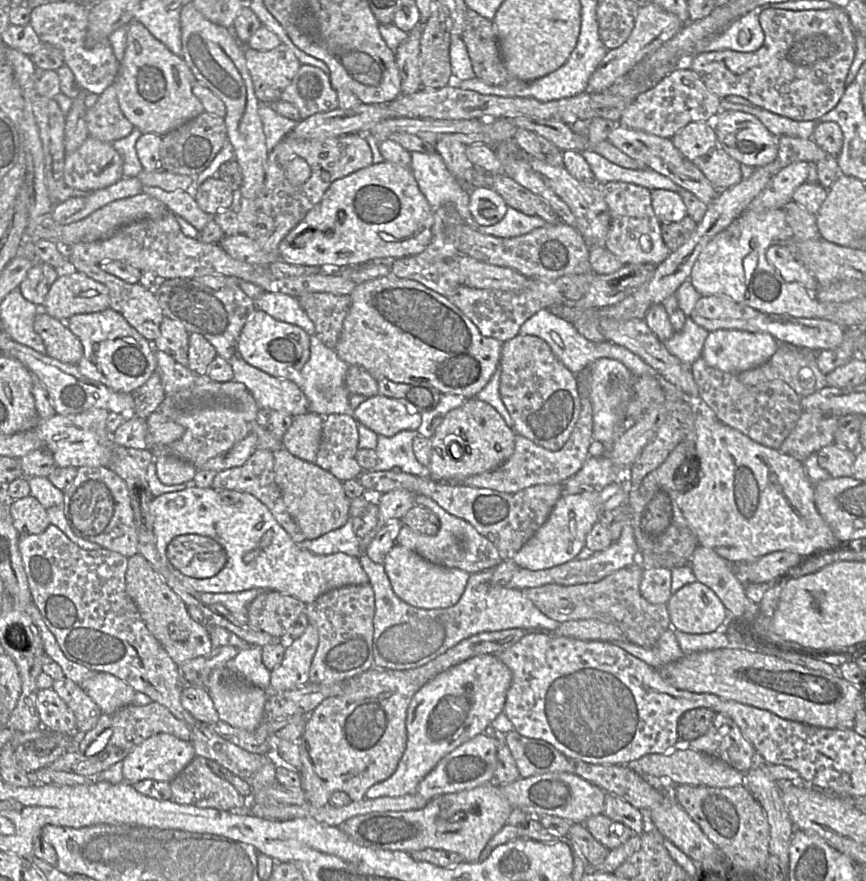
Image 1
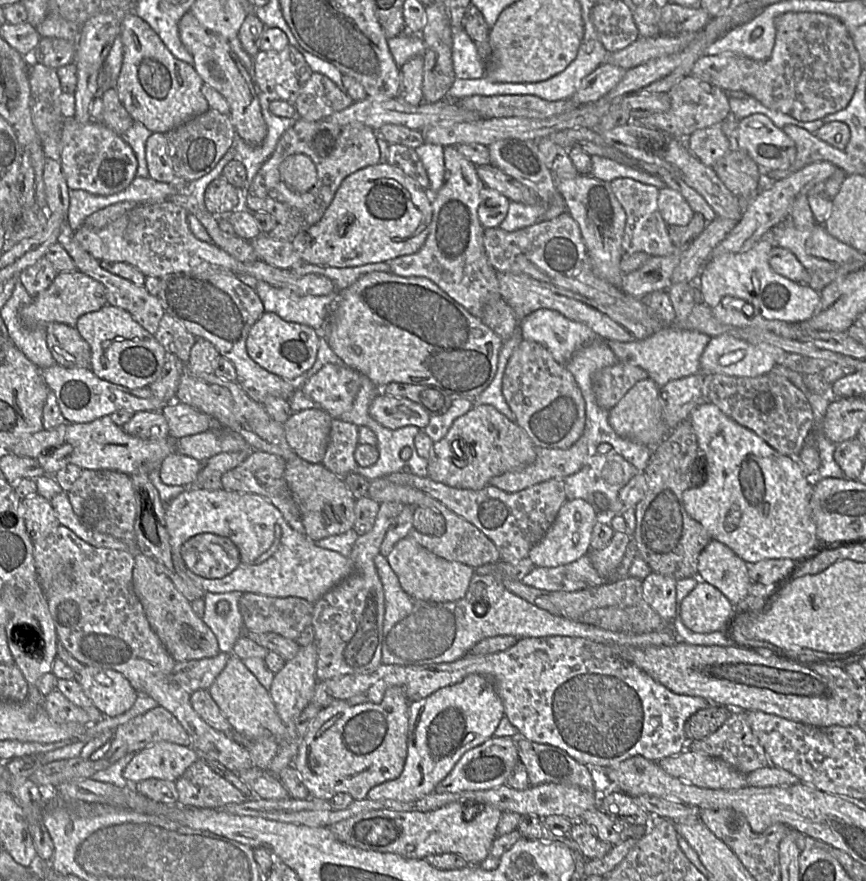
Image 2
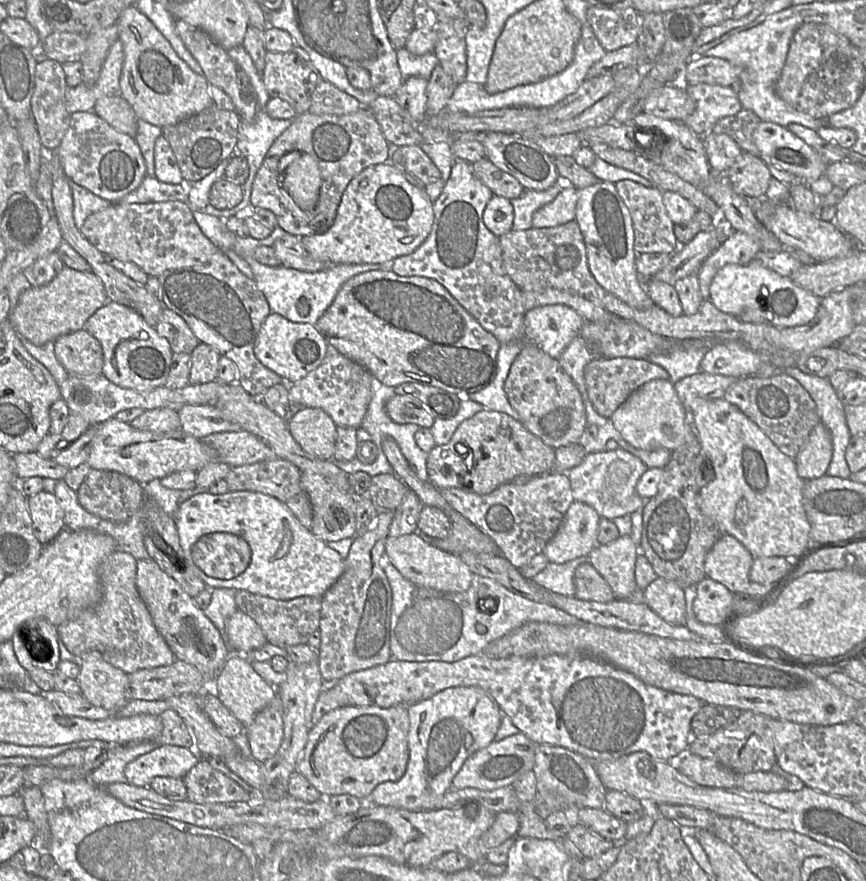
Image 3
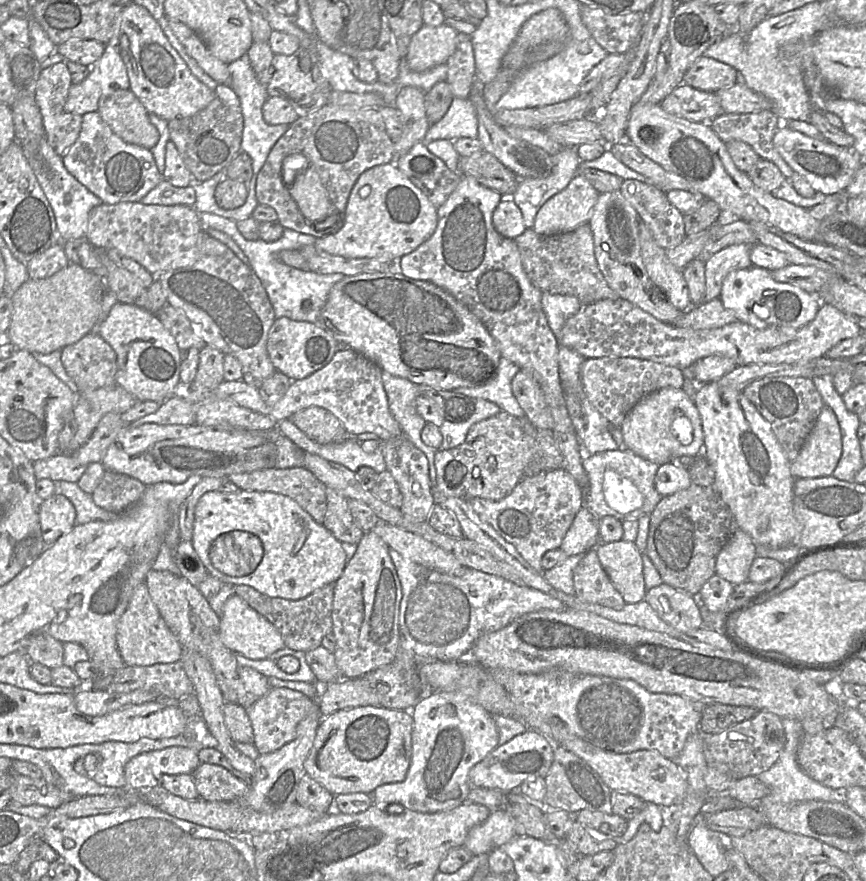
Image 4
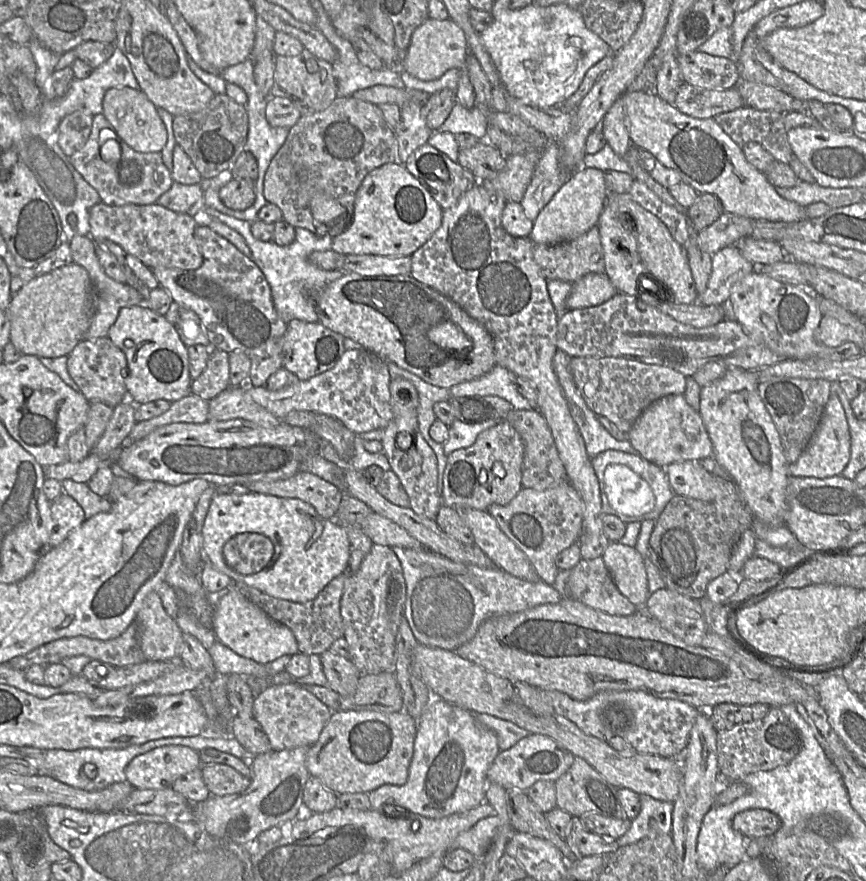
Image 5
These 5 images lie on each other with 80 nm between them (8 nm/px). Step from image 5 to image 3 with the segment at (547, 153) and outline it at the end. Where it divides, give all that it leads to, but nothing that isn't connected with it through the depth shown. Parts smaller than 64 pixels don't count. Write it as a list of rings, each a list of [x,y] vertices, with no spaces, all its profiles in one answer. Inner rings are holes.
[[[558,177],[557,181],[546,190],[525,190],[520,197],[510,200],[514,209],[512,230],[530,229],[534,213],[545,204],[551,202],[564,188],[564,183]]]

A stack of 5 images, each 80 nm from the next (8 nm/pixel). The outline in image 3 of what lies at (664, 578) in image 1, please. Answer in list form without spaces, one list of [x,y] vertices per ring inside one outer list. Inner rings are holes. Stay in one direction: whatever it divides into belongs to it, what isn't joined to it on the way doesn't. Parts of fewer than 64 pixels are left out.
[[[656,578],[644,590],[644,603],[673,626],[685,626],[686,601],[683,588],[673,581]]]

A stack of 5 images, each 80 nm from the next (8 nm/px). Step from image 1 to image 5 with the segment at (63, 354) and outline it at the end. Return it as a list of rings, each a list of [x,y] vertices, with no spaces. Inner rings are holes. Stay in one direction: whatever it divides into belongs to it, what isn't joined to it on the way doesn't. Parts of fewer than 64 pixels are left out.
[[[108,337],[81,340],[67,355],[67,370],[88,401],[114,407],[128,398],[125,385],[127,359],[124,352]]]

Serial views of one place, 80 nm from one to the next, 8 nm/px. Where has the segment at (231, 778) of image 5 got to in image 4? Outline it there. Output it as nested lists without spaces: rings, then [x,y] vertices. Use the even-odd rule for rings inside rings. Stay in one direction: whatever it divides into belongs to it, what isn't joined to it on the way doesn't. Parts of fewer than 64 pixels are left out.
[[[200,763],[192,772],[198,798],[205,801],[241,801],[249,785],[226,768]]]

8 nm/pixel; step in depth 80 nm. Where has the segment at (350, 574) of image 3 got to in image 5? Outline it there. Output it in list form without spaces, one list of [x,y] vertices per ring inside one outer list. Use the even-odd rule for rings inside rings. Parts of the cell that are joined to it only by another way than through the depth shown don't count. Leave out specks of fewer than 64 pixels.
[[[373,544],[358,571],[345,584],[340,602],[349,660],[362,674],[391,670],[395,660],[396,636],[406,599],[406,583],[395,550]]]

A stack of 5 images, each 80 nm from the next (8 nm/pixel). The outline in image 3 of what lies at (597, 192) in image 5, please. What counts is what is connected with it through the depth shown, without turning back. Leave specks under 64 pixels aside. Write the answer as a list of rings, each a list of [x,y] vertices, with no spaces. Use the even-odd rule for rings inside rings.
[[[564,183],[564,188],[533,215],[532,227],[549,228],[575,220],[577,188]]]

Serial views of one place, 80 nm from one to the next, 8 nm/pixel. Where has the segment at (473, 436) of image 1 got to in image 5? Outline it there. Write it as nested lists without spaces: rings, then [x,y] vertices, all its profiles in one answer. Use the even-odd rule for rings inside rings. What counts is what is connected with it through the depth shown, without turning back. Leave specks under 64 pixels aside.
[[[506,420],[484,430],[475,442],[447,456],[441,497],[443,505],[486,511],[491,505],[509,504],[523,488],[524,446],[519,433]]]

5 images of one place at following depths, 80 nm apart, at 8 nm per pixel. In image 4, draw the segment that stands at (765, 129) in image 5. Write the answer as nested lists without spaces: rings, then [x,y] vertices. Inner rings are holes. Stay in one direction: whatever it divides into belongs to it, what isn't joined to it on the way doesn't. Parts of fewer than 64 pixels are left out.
[[[771,110],[720,114],[710,121],[721,140],[725,143],[736,140],[750,145],[761,159],[774,163],[790,181],[793,171],[773,145],[774,134],[782,124]]]

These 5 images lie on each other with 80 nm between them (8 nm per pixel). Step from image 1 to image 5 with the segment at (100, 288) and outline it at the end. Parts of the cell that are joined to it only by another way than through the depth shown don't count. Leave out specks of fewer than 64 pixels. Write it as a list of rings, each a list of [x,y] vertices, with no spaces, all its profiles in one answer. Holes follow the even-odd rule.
[[[76,263],[37,275],[11,298],[7,309],[10,343],[22,354],[38,358],[68,355],[85,338],[95,313],[95,294],[88,272]]]

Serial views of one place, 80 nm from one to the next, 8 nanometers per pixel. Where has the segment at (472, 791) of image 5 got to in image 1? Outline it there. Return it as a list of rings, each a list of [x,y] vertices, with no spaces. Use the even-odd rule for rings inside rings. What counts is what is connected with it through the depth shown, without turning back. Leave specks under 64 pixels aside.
[[[481,654],[456,664],[426,682],[412,697],[406,717],[407,742],[395,772],[386,780],[372,785],[365,799],[383,796],[399,797],[416,794],[420,781],[448,753],[476,735],[489,731],[491,722],[504,709],[506,694],[512,681],[510,669],[494,654]]]

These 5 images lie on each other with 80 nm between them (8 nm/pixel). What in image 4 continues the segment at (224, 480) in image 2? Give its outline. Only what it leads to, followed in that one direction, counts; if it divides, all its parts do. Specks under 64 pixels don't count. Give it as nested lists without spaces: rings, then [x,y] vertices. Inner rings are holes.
[[[304,467],[266,468],[253,472],[236,473],[227,477],[241,490],[275,492],[295,500],[314,520],[322,523],[327,510],[327,486]]]

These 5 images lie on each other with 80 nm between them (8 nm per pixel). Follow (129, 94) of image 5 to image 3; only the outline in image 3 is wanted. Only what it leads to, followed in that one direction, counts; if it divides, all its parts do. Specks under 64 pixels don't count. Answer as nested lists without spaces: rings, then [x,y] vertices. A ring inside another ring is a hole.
[[[122,95],[101,97],[93,112],[117,131],[134,138],[138,131],[138,117]]]

